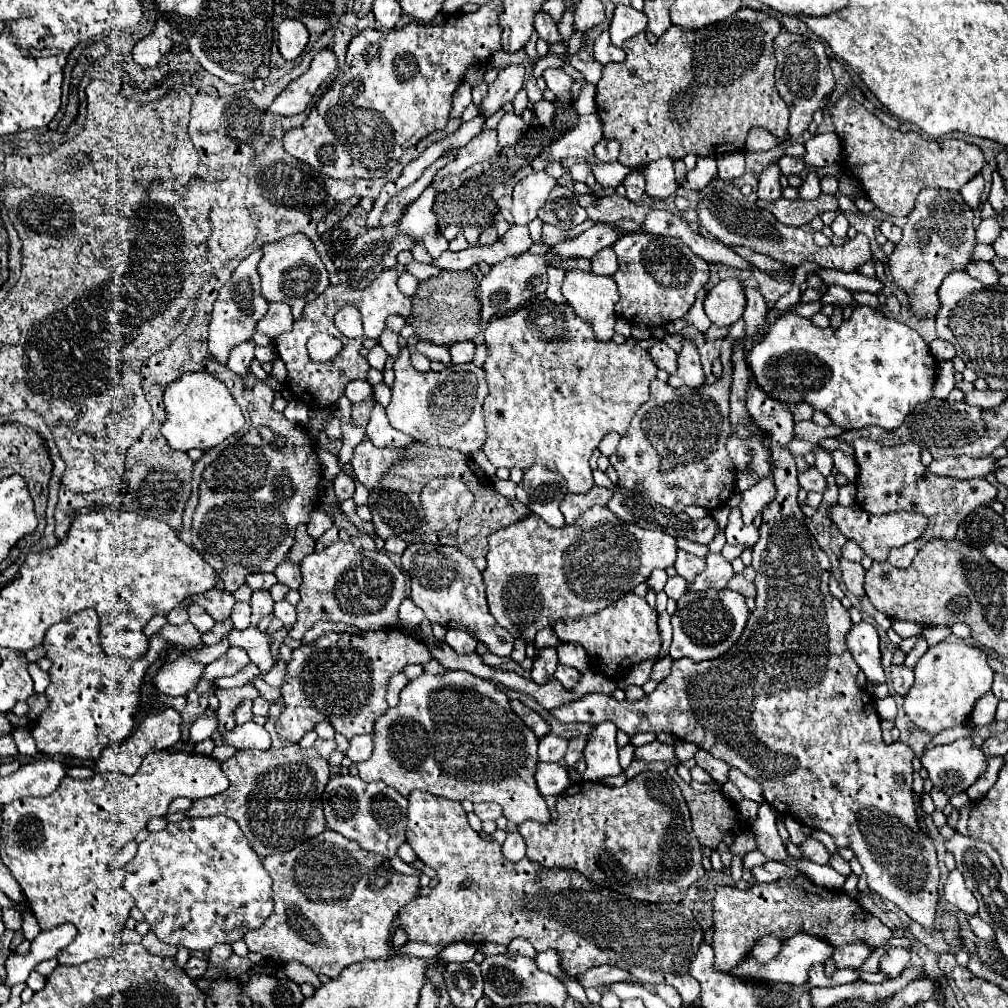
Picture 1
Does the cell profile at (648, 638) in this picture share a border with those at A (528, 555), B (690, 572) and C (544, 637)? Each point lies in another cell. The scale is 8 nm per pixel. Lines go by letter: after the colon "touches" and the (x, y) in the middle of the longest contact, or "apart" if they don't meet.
A: touches (593, 612)
B: apart
C: touches (556, 634)

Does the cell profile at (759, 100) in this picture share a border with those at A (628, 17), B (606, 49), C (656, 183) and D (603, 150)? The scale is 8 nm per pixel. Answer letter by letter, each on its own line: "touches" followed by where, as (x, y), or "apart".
A: touches (631, 36)
B: touches (618, 62)
C: touches (658, 158)
D: touches (617, 143)

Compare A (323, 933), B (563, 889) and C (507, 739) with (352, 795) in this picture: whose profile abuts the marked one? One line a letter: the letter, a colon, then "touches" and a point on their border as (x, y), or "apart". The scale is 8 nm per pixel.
A: touches (358, 843)
B: touches (407, 818)
C: touches (383, 782)

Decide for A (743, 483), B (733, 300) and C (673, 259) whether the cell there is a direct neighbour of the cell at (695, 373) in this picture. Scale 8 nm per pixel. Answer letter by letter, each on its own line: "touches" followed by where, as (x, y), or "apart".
A: apart
B: apart
C: apart

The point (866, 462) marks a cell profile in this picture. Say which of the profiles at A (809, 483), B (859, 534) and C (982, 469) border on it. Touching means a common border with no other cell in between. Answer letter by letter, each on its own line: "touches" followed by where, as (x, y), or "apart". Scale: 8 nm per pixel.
A: apart
B: touches (896, 511)
C: touches (952, 476)

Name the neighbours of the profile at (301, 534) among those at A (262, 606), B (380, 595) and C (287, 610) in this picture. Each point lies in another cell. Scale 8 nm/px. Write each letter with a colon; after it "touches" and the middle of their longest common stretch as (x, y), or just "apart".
A: apart
B: touches (305, 556)
C: apart

